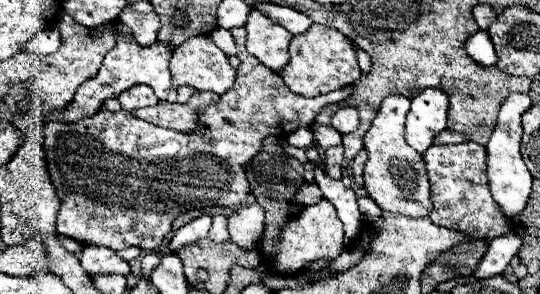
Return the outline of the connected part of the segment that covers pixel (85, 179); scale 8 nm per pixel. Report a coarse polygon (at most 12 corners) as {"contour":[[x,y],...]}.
{"contour":[[246,52],[188,134],[126,110],[46,122],[58,234],[154,250],[172,222],[250,200],[296,96]]}

